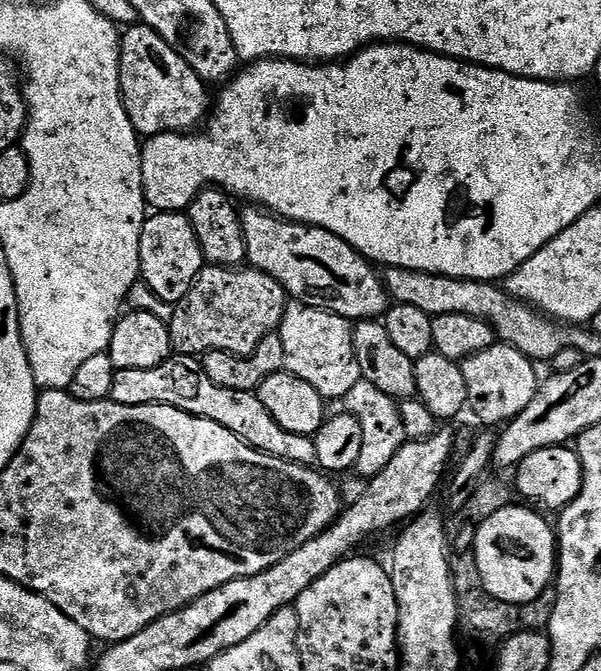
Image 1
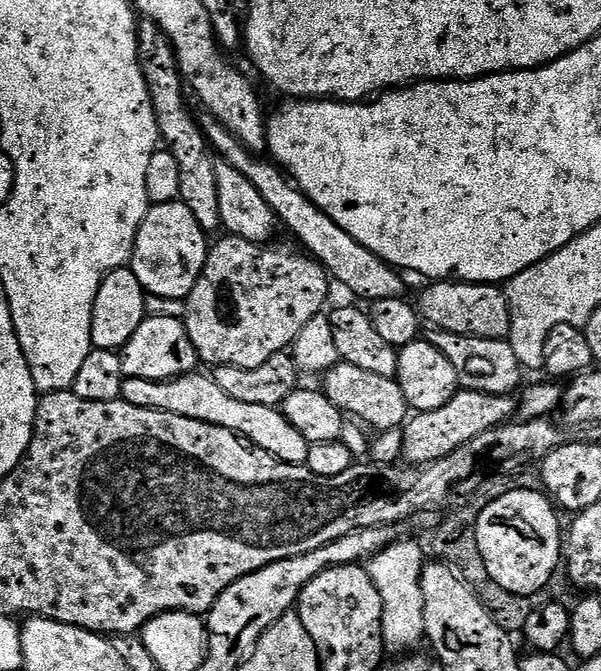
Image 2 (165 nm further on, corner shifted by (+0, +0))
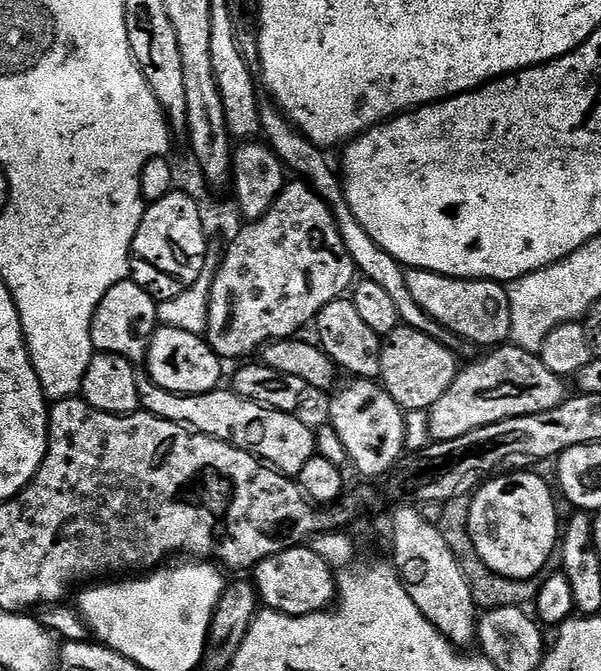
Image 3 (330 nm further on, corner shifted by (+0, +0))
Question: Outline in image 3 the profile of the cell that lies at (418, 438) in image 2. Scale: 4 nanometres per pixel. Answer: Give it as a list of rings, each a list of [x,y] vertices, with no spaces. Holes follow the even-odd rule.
[[[500,346],[495,350],[489,351],[487,354],[484,354],[484,357],[482,357],[481,360],[475,360],[476,359],[473,359],[471,361],[473,364],[470,365],[469,368],[461,367],[459,371],[457,371],[454,382],[450,382],[450,390],[446,390],[446,394],[442,394],[442,398],[438,398],[438,402],[434,402],[434,406],[427,409],[429,434],[433,441],[462,438],[462,434],[470,434],[470,430],[478,430],[482,426],[490,426],[494,422],[502,422],[506,418],[518,418],[519,416],[525,416],[526,414],[542,414],[546,410],[554,410],[566,399],[566,391],[564,392],[565,381],[558,374],[546,370],[546,366],[540,361],[539,355],[535,352],[527,352],[526,350],[522,350],[515,346]]]

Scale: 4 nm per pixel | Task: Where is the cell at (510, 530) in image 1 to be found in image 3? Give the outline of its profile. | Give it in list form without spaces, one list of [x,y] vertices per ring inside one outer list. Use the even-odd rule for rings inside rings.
[[[512,472],[509,476],[496,476],[493,480],[486,481],[485,484],[477,490],[476,497],[472,500],[472,505],[469,503],[466,508],[468,513],[468,534],[475,555],[480,556],[482,562],[486,566],[490,566],[490,570],[494,570],[503,576],[508,576],[512,580],[530,580],[539,577],[541,575],[539,572],[542,571],[543,568],[547,569],[549,567],[550,561],[553,559],[554,553],[558,548],[558,521],[555,516],[553,493],[553,485],[551,488],[536,472]]]

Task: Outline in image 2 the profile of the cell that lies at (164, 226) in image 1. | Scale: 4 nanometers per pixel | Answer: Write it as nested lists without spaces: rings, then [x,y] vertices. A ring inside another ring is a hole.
[[[179,199],[152,204],[136,235],[130,267],[147,295],[187,301],[202,274],[209,247],[209,237]]]

